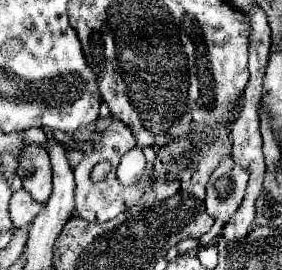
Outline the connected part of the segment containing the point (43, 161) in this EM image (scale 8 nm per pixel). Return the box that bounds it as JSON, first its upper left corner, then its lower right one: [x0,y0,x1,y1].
[18,143,52,203]

